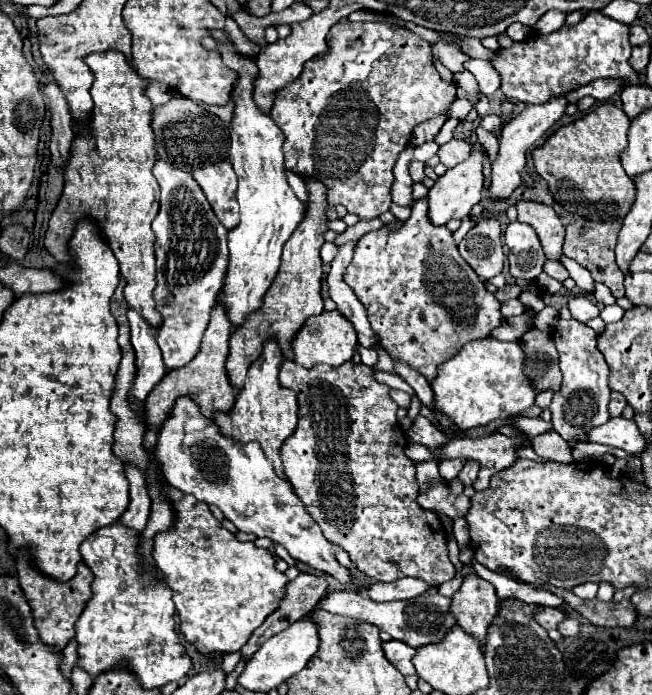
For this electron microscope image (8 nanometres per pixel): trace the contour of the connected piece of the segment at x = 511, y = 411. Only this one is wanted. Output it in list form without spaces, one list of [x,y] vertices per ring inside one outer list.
[[[494,337],[464,345],[450,361],[438,365],[436,379],[430,383],[434,391],[434,409],[446,415],[458,429],[484,427],[490,421],[506,419],[534,405],[536,393],[522,373],[524,351],[518,343],[504,343]]]

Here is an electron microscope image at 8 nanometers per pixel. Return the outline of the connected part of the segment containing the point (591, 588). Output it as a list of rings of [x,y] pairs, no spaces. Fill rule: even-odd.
[[[584,583],[584,585],[578,585],[572,589],[578,597],[582,599],[592,599],[596,597],[596,591],[598,591],[598,583]]]

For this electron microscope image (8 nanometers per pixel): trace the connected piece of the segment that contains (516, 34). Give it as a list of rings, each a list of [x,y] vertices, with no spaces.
[[[513,23],[506,29],[505,33],[515,42],[523,41],[532,34],[532,29],[521,23]]]

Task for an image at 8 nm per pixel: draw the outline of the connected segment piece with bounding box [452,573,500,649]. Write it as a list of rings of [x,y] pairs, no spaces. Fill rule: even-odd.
[[[476,573],[468,575],[462,587],[452,595],[452,615],[468,635],[476,637],[480,649],[484,649],[488,625],[492,617],[496,617],[498,603],[496,589]]]

